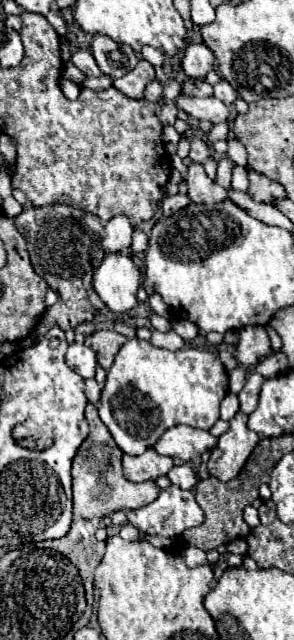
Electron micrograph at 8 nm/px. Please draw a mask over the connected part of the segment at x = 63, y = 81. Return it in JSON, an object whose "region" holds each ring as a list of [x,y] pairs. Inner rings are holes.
{"region":[[[64,77],[60,79],[60,88],[63,94],[66,96],[66,98],[70,100],[75,100],[79,96],[81,90],[78,84]]]}

